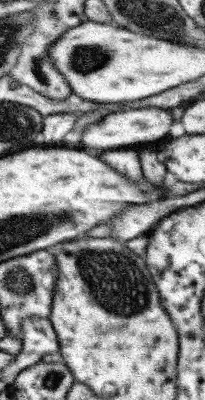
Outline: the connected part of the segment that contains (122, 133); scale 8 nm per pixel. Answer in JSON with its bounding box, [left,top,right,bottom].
[80,108,170,149]

